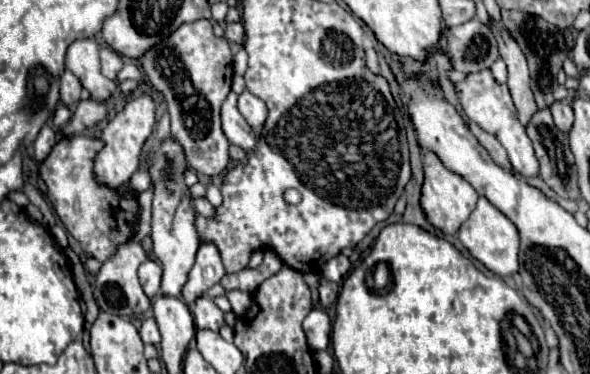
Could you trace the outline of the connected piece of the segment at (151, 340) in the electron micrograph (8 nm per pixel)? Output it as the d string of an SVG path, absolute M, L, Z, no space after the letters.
M147 318L147 320L143 322L143 326L141 326L139 334L141 334L141 340L143 340L145 344L159 346L161 336L159 336L159 330L157 330L157 322L155 322L155 318Z

